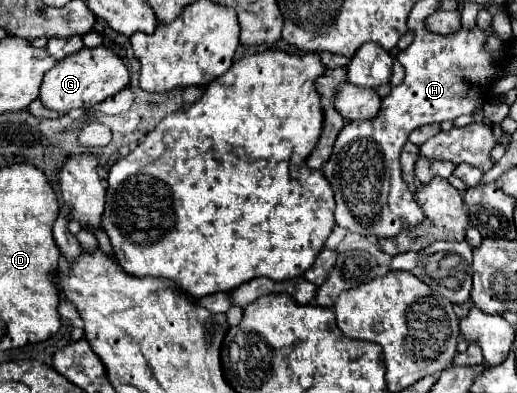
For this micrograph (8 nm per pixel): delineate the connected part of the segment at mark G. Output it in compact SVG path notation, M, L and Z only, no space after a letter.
M98 46L92 50L82 48L80 52L66 56L50 72L46 72L40 88L40 100L46 108L56 110L60 114L68 114L72 108L90 110L96 104L122 92L128 84L130 84L130 72L126 64L108 46Z

